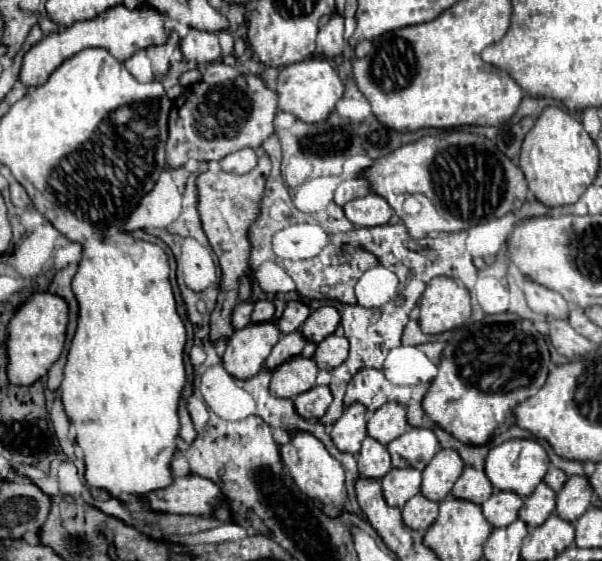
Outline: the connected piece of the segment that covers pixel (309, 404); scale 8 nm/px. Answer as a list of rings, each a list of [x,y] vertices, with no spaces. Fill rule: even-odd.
[[[316,386],[316,388],[296,396],[294,408],[302,418],[310,420],[310,418],[322,418],[324,412],[328,410],[330,402],[332,402],[330,388],[328,386]]]

